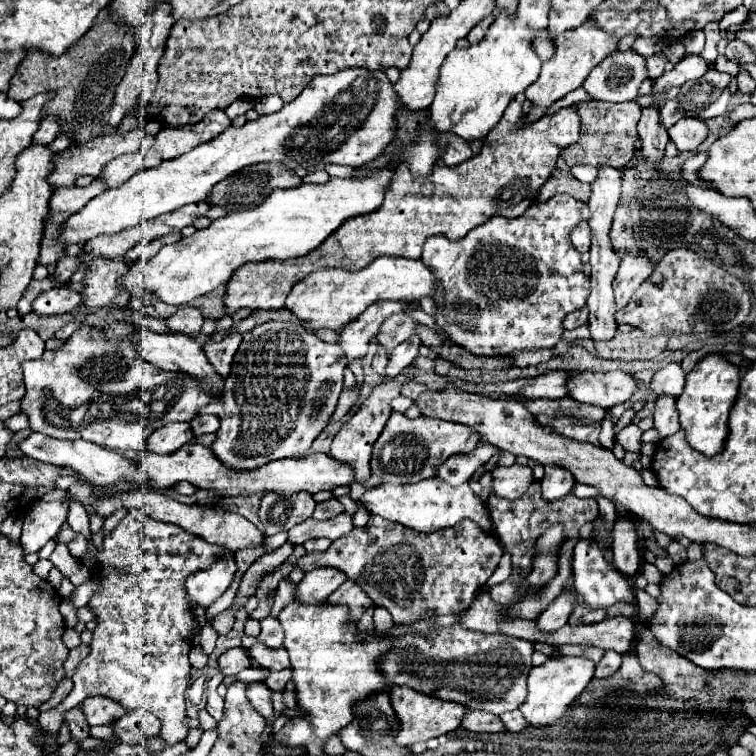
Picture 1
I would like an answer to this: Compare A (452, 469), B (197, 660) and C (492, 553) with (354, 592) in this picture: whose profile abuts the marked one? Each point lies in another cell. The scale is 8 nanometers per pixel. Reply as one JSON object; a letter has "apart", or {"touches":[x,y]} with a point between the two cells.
{"A":"apart","B":"apart","C":{"touches":[361,589]}}

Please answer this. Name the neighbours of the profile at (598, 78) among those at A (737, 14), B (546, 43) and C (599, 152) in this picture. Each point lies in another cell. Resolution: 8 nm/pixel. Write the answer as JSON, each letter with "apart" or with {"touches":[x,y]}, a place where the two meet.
{"A":"apart","B":"apart","C":{"touches":[613,102]}}

